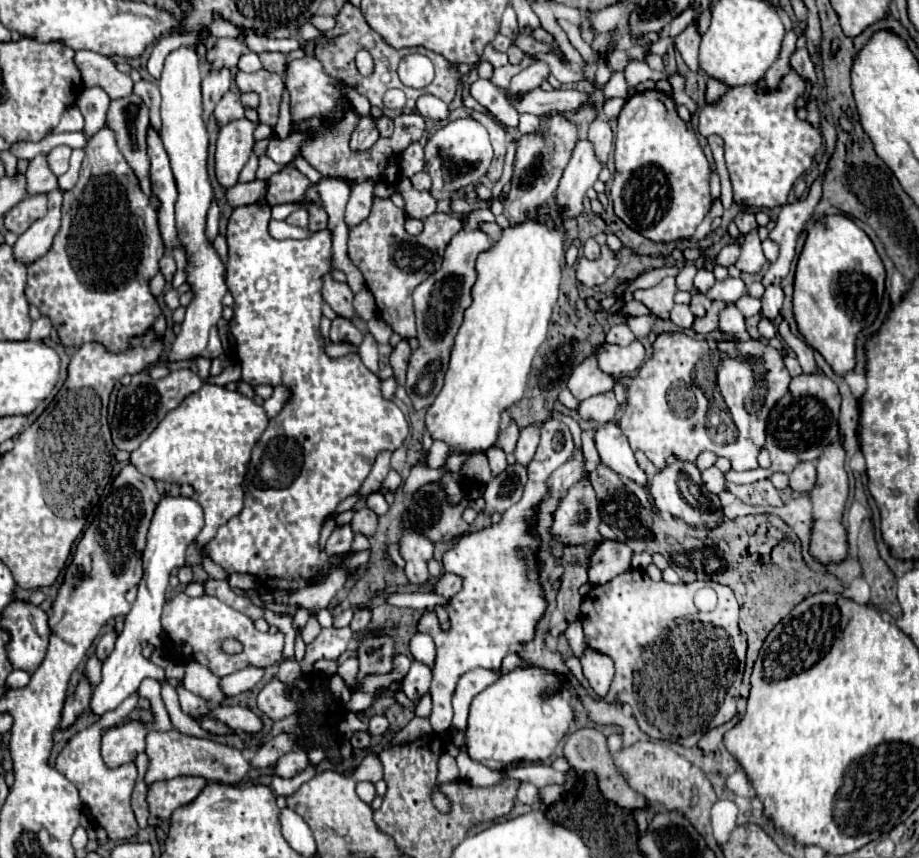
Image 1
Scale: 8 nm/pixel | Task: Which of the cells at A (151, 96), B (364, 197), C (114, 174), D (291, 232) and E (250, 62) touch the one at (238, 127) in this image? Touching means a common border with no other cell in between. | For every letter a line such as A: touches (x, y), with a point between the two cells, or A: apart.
A: apart
B: apart
C: apart
D: apart
E: apart

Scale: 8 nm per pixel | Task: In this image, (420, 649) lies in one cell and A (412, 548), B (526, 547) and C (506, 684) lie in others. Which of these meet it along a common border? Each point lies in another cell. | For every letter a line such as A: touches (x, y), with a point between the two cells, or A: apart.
A: apart
B: touches (434, 645)
C: apart

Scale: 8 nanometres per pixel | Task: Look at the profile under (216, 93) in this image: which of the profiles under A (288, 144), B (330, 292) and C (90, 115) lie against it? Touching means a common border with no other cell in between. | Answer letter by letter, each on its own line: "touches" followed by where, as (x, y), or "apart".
A: apart
B: apart
C: apart

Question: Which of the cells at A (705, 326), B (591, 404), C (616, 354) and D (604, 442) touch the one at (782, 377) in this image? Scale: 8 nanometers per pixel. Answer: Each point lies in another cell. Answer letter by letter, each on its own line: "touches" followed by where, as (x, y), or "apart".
A: touches (697, 334)
B: touches (596, 394)
C: touches (605, 372)
D: touches (625, 436)

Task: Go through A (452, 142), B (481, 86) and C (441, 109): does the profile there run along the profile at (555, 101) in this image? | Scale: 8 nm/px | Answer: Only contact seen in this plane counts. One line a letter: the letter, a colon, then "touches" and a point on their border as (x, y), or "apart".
A: apart
B: touches (512, 105)
C: apart

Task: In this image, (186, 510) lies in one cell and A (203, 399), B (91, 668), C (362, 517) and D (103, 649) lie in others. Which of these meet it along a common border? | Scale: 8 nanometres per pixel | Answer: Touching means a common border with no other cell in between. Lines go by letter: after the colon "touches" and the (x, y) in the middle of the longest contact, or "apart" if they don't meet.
A: touches (203, 517)
B: touches (101, 675)
C: apart
D: touches (113, 649)

